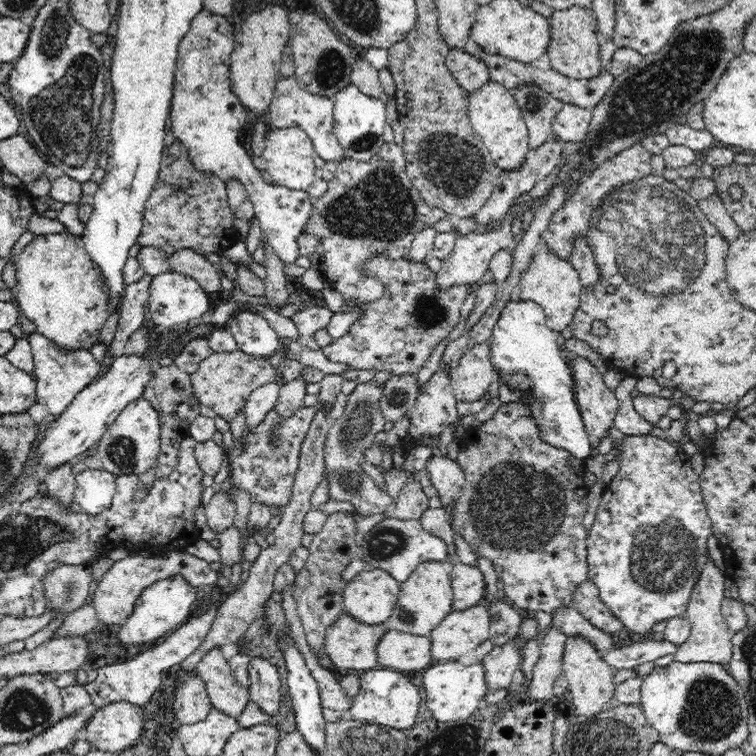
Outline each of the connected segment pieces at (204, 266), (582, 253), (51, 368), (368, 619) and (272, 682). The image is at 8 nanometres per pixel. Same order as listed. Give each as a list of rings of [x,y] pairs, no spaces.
[[[178,249],[170,254],[169,271],[188,276],[198,282],[206,292],[221,290],[221,277],[218,265],[213,260],[190,250]]]
[[[586,237],[574,242],[569,263],[579,273],[583,288],[590,288],[601,282],[601,269]]]
[[[36,329],[34,332],[25,334],[24,337],[30,343],[33,352],[35,377],[35,398],[38,402],[46,404],[52,415],[60,416],[66,407],[76,398],[76,395],[88,386],[88,383],[96,373],[101,370],[96,357],[89,349],[64,349],[54,340]]]
[[[367,568],[345,588],[345,613],[364,624],[382,624],[397,608],[401,582],[382,568]]]
[[[252,657],[253,662],[249,665],[250,687],[249,693],[251,702],[255,702],[262,712],[265,712],[268,716],[273,717],[280,712],[280,701],[282,694],[282,684],[278,670],[274,665],[267,660],[261,658]]]

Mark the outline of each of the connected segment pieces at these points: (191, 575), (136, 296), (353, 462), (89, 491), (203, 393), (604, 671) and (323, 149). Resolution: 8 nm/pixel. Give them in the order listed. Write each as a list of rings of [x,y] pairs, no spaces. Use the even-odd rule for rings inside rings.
[[[183,549],[168,552],[165,556],[140,557],[130,555],[121,561],[116,561],[114,566],[102,576],[102,580],[94,590],[93,604],[100,623],[104,625],[122,625],[126,623],[137,608],[137,601],[142,592],[157,580],[177,575],[184,575],[192,585],[202,590],[205,584],[214,585],[222,575],[222,569],[214,569],[210,563],[186,553]]]
[[[146,275],[141,281],[126,286],[124,304],[121,307],[114,339],[105,350],[105,356],[111,356],[112,360],[124,355],[124,350],[130,336],[142,328],[146,303],[149,299],[149,286],[152,276]]]
[[[374,378],[365,383],[358,383],[348,395],[344,414],[332,422],[323,448],[328,500],[351,502],[357,508],[356,512],[364,516],[384,512],[386,506],[394,501],[387,491],[382,491],[376,486],[374,480],[362,467],[366,456],[364,452],[376,443],[376,434],[384,430],[387,422],[380,409],[382,394],[384,394],[384,383]]]
[[[86,469],[76,476],[74,500],[82,511],[91,515],[102,514],[110,508],[116,494],[115,475],[106,469]]]
[[[239,348],[234,352],[211,352],[206,360],[200,362],[194,374],[190,374],[192,389],[196,398],[222,417],[232,423],[239,415],[245,413],[246,402],[250,393],[259,386],[276,380],[276,367],[270,363],[270,357],[251,355]]]
[[[570,637],[564,650],[563,675],[569,683],[570,696],[573,696],[573,712],[579,718],[593,719],[600,715],[615,697],[615,675],[601,655],[594,645],[580,637]]]
[[[296,76],[280,77],[276,82],[274,96],[270,104],[268,116],[270,125],[277,129],[298,127],[312,140],[313,150],[326,162],[345,162],[348,157],[342,149],[338,138],[334,133],[334,103],[327,96],[320,96],[308,92]]]

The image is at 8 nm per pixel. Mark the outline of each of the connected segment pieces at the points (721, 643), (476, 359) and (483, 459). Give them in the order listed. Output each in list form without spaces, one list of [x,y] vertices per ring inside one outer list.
[[[708,560],[702,574],[696,580],[687,605],[686,618],[691,622],[692,633],[687,642],[677,646],[675,660],[680,663],[717,663],[727,667],[733,654],[732,638],[734,633],[721,613],[724,597],[724,578],[726,574]]]
[[[489,343],[474,345],[474,348],[465,352],[449,374],[449,378],[450,387],[458,401],[482,400],[490,384],[499,380],[497,370],[491,363]]]
[[[511,402],[499,406],[498,412],[494,414],[494,418],[480,424],[474,430],[475,434],[472,434],[472,438],[468,440],[466,449],[460,450],[460,454],[458,454],[457,463],[461,466],[465,474],[465,483],[462,486],[462,492],[460,492],[454,504],[454,510],[452,510],[453,529],[462,533],[464,540],[468,541],[470,547],[474,549],[476,556],[484,556],[496,564],[497,568],[501,571],[502,584],[504,584],[506,600],[509,603],[521,609],[550,614],[554,614],[559,609],[569,607],[573,602],[573,595],[576,592],[576,588],[582,582],[589,579],[586,546],[587,531],[582,525],[582,519],[586,512],[585,506],[587,506],[586,490],[588,488],[586,482],[582,479],[587,472],[585,459],[579,459],[561,448],[554,448],[554,446],[550,446],[550,444],[542,440],[538,436],[538,427],[536,421],[534,421],[534,417],[532,417],[532,413],[530,413],[530,409],[521,402]]]

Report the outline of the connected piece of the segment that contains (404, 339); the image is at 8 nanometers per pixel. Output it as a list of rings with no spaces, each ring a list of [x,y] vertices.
[[[409,255],[388,261],[376,256],[365,265],[367,274],[378,276],[384,283],[384,296],[366,304],[344,304],[342,311],[360,307],[364,316],[350,328],[350,332],[337,338],[322,349],[330,362],[348,364],[352,368],[390,370],[394,375],[418,373],[434,347],[450,334],[460,320],[460,308],[471,287],[454,286],[438,290],[436,274],[425,263],[410,261]]]

